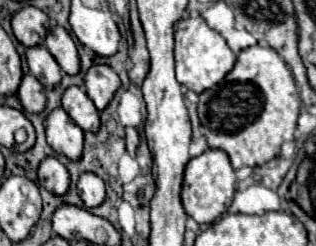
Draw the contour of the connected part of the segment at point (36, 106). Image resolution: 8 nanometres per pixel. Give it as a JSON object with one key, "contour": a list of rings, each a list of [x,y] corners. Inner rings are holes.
{"contour":[[[26,75],[22,79],[20,89],[18,89],[18,97],[22,101],[22,107],[28,113],[42,113],[46,107],[46,91],[40,85],[40,81],[32,75]]]}

